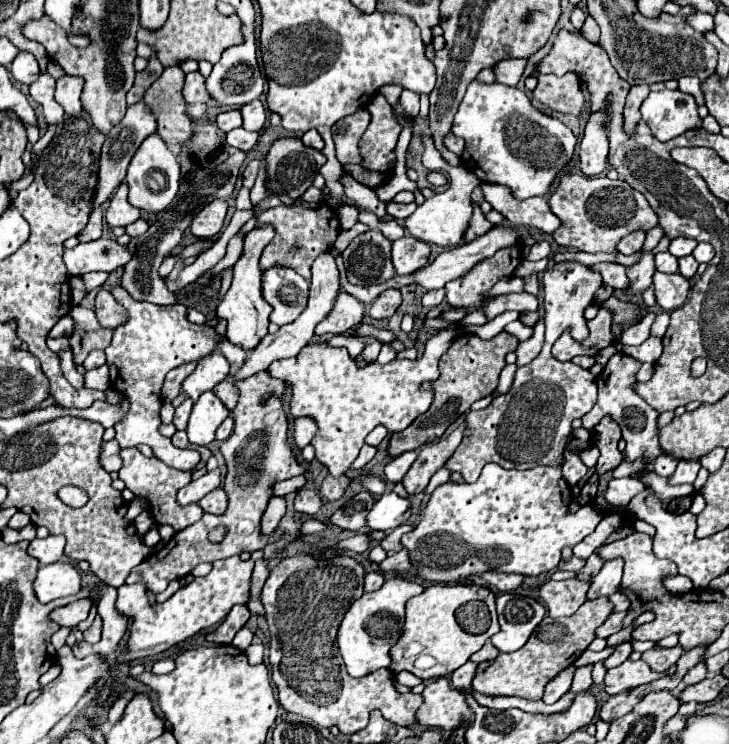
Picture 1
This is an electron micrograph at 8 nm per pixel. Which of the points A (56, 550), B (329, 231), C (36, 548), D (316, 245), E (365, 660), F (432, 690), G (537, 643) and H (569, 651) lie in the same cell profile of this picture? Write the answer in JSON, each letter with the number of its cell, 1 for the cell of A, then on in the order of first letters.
{"A":1,"B":2,"C":1,"D":2,"E":3,"F":4,"G":5,"H":5}

